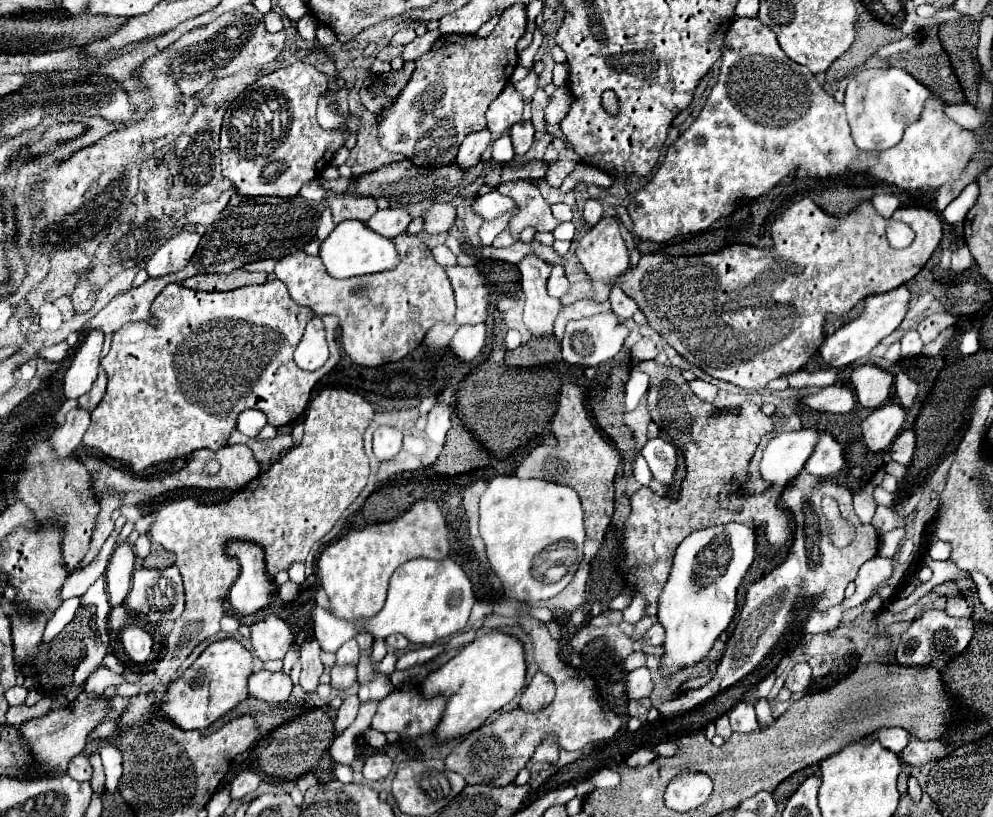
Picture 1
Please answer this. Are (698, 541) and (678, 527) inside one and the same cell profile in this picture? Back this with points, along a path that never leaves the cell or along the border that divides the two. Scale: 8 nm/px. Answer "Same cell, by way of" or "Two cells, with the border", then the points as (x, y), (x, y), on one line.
Two cells, with the border (658, 610), (658, 598), (664, 584), (668, 581), (676, 548), (686, 539), (686, 536), (704, 528), (732, 522), (755, 529)

